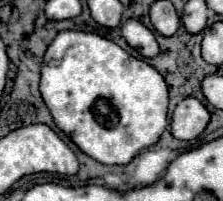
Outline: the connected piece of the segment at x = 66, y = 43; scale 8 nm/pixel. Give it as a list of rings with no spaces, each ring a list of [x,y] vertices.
[[[60,31],[46,49],[42,63],[40,93],[56,125],[78,145],[80,151],[104,165],[126,165],[142,149],[154,145],[168,125],[168,85],[146,61],[128,55],[120,45],[98,33]]]

